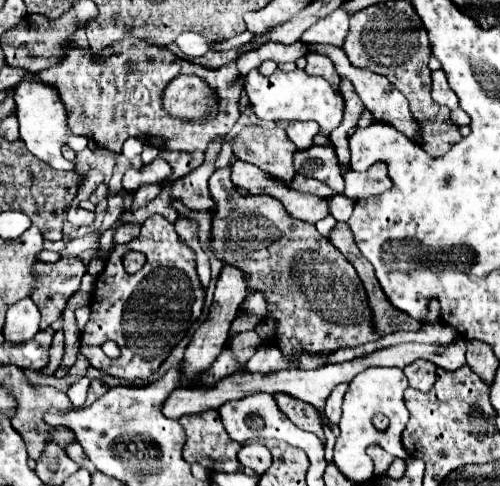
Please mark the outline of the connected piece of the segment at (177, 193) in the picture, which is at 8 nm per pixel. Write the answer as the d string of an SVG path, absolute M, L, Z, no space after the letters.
M220 136L220 140L212 140L208 146L208 152L204 154L204 162L200 168L192 170L188 176L176 180L170 188L170 198L182 202L190 210L212 210L214 202L210 198L208 181L216 172L216 158L220 154L220 148L224 144L226 136Z

